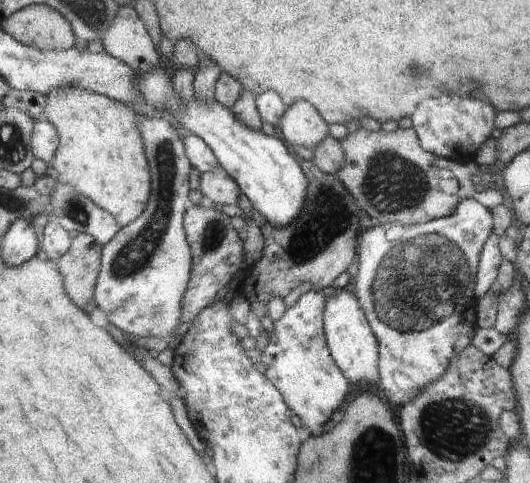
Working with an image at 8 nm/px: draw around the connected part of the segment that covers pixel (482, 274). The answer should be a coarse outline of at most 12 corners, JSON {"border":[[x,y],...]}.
{"border":[[488,234],[478,254],[474,294],[496,282],[499,236]]}

